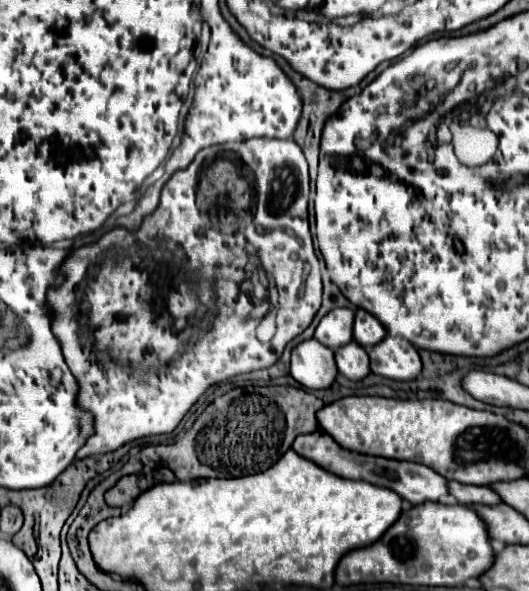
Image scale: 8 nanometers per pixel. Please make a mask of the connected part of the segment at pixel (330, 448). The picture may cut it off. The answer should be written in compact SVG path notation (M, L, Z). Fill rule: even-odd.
M316 430L312 434L302 434L294 440L292 448L306 460L312 460L314 464L318 464L320 468L340 476L340 478L348 478L348 480L364 480L370 482L374 486L380 488L388 488L392 492L396 492L402 500L410 502L410 504L424 504L428 500L438 502L440 498L448 496L448 482L432 472L432 468L424 466L424 464L416 464L416 462L400 462L400 460L388 460L388 458L376 458L376 456L366 456L366 454L358 454L352 450L346 450L342 446L338 446L332 436L328 436L322 430Z

